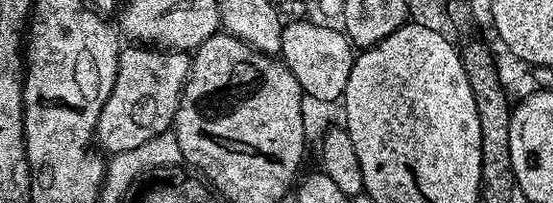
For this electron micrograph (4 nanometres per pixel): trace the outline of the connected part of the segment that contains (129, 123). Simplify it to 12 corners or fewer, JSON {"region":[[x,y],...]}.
{"region":[[130,45],[102,106],[121,150],[171,130],[185,51]]}

